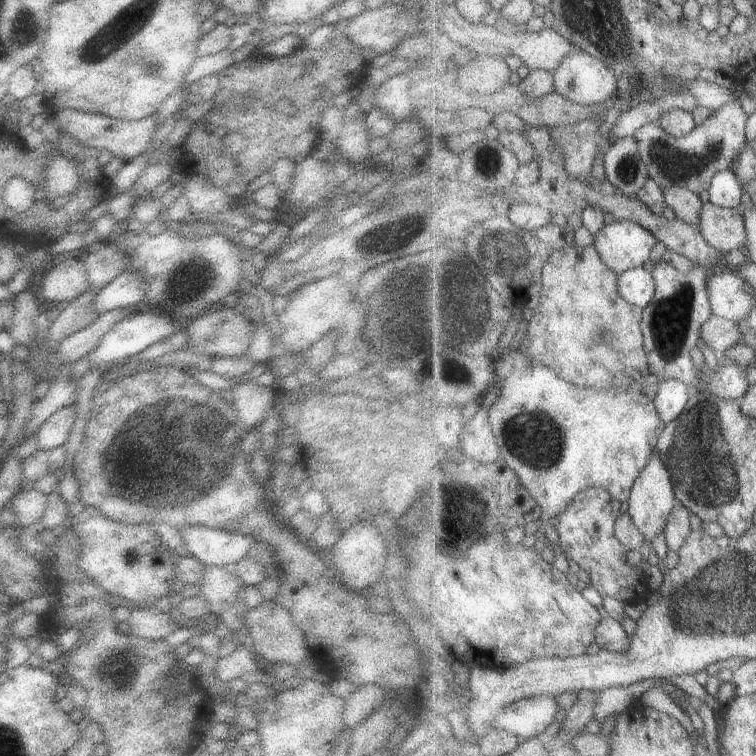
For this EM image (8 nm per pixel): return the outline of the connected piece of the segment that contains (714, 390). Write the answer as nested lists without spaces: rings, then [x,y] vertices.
[[[718,356],[718,370],[711,372],[706,390],[715,397],[739,400],[751,386],[747,382],[745,368],[733,364],[732,361],[727,365],[722,357]]]

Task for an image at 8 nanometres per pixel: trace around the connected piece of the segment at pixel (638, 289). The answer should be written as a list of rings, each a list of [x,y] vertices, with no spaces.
[[[650,266],[632,268],[618,276],[618,291],[631,304],[645,308],[654,299],[656,282]]]

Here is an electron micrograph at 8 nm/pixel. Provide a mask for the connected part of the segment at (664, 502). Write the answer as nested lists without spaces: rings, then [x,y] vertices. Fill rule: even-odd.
[[[657,450],[651,455],[649,464],[635,481],[628,502],[628,513],[637,525],[637,528],[640,528],[646,540],[651,541],[657,534],[665,531],[667,521],[677,506],[678,500],[673,480],[671,480],[671,474],[669,474],[667,465],[663,462],[663,458],[659,456]]]

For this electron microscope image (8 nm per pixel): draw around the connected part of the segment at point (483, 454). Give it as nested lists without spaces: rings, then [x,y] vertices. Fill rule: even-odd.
[[[479,408],[477,416],[473,416],[473,411],[463,416],[463,420],[471,418],[471,422],[463,430],[462,455],[465,452],[465,457],[484,463],[494,463],[502,456],[500,444],[489,424],[489,414],[488,410]]]

